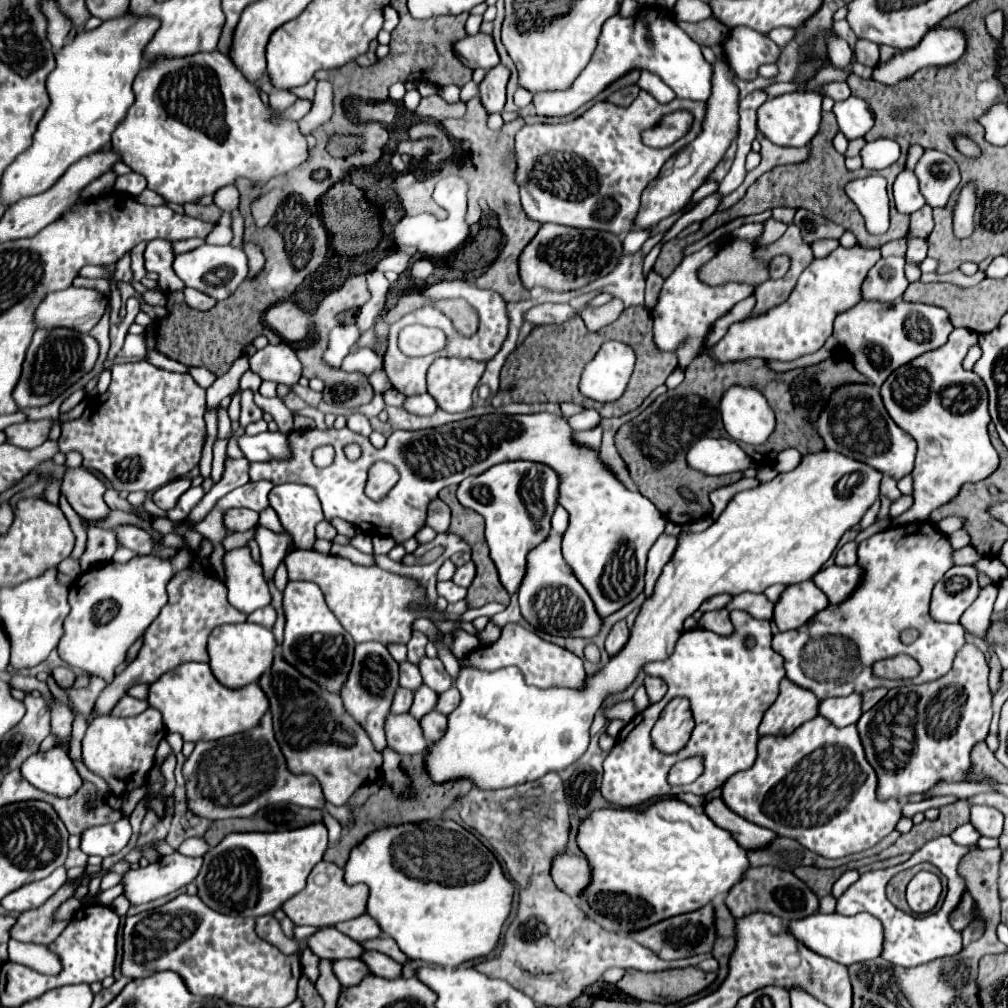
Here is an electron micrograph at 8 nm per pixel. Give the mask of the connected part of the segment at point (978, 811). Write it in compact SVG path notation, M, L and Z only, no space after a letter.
M971 806L973 828L987 838L999 838L1003 834L1003 814L991 806Z

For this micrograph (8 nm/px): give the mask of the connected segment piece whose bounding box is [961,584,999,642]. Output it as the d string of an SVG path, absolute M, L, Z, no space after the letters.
M987 584L985 588L981 588L979 598L967 608L965 616L961 618L961 626L965 630L969 630L971 634L979 636L985 642L985 632L989 628L989 620L993 614L993 604L997 598L999 586L997 584Z

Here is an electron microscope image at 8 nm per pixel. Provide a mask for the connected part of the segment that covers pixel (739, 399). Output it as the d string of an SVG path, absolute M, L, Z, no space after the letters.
M735 384L721 396L723 426L735 442L763 444L775 430L775 414L753 386Z

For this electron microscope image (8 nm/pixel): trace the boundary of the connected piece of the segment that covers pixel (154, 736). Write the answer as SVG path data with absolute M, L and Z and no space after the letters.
M147 708L143 714L133 718L99 716L85 732L85 738L81 742L81 758L93 774L101 776L107 782L111 794L127 796L129 792L147 784L149 770L155 764L155 750L165 734L167 732L161 720L161 712L155 712L153 708Z

